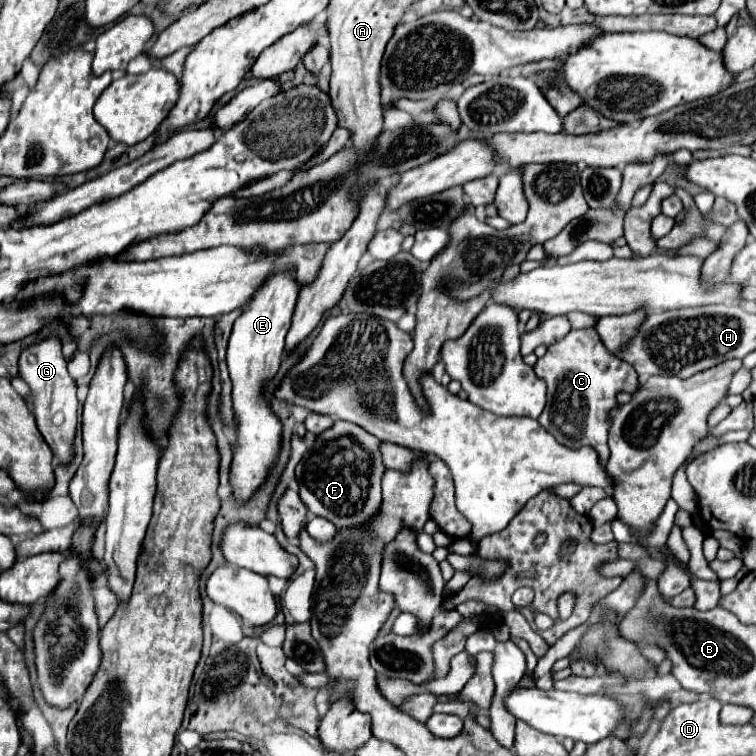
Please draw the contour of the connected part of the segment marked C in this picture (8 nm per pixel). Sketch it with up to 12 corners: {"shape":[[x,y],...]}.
{"shape":[[595,328],[537,360],[539,424],[569,448],[609,458],[607,412],[635,392],[631,364]]}

